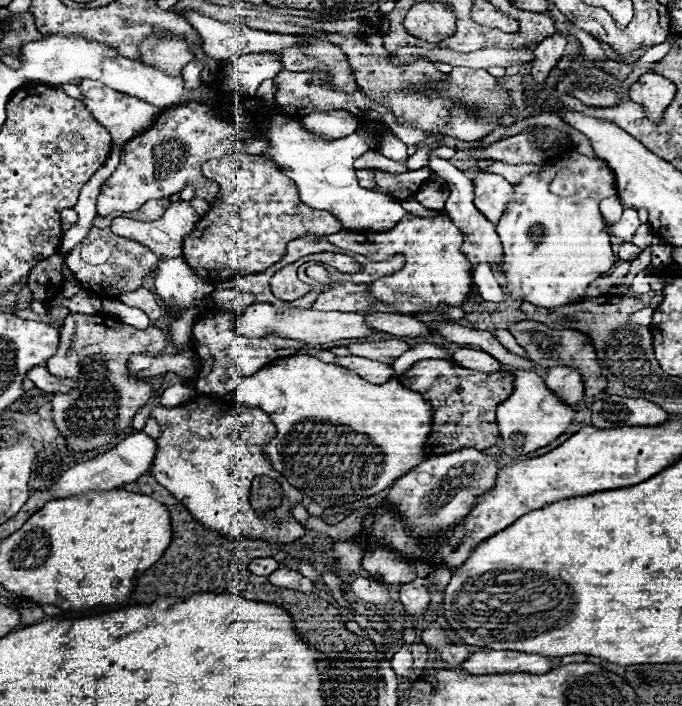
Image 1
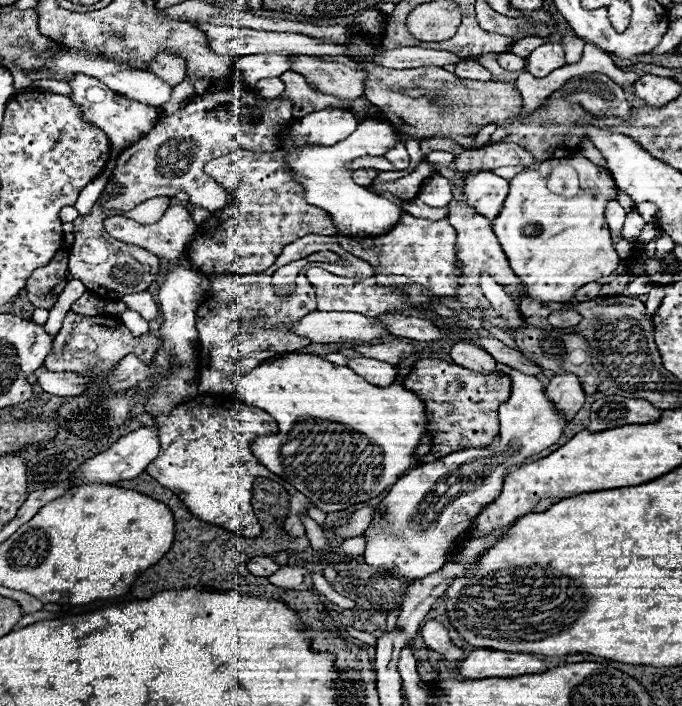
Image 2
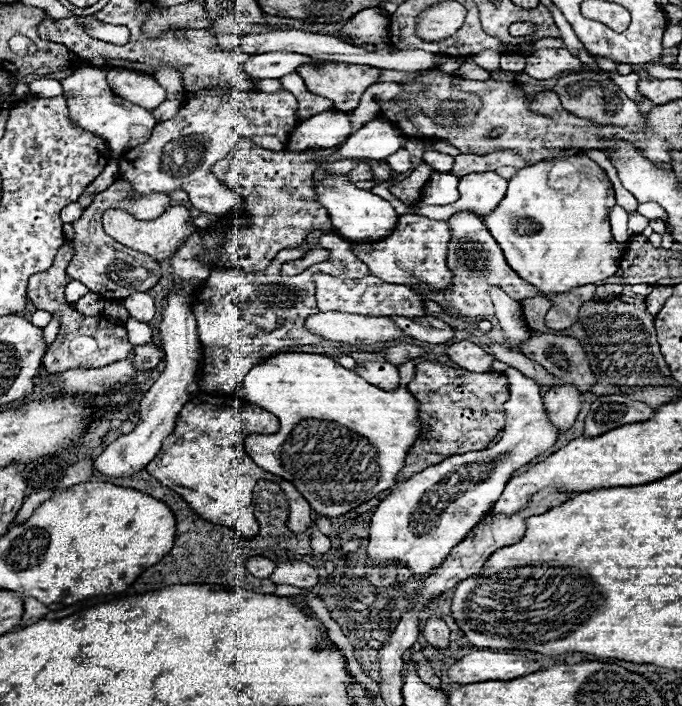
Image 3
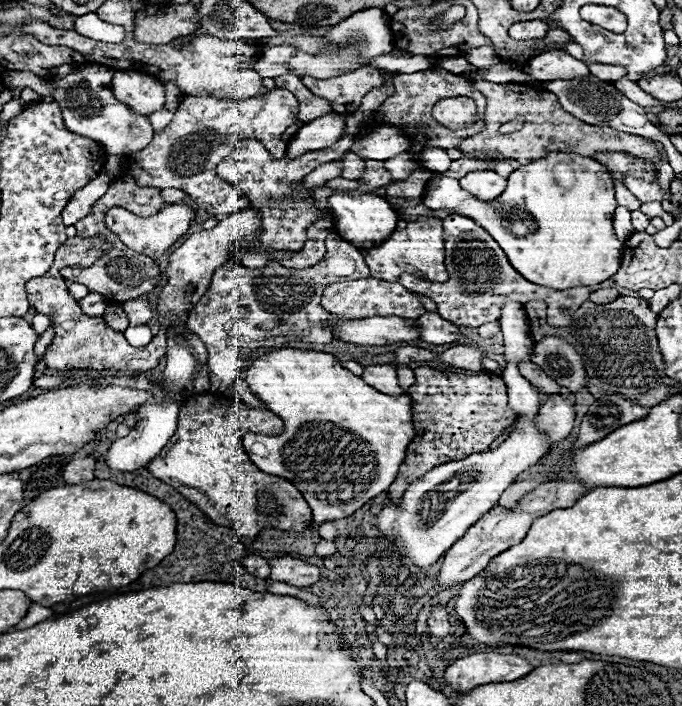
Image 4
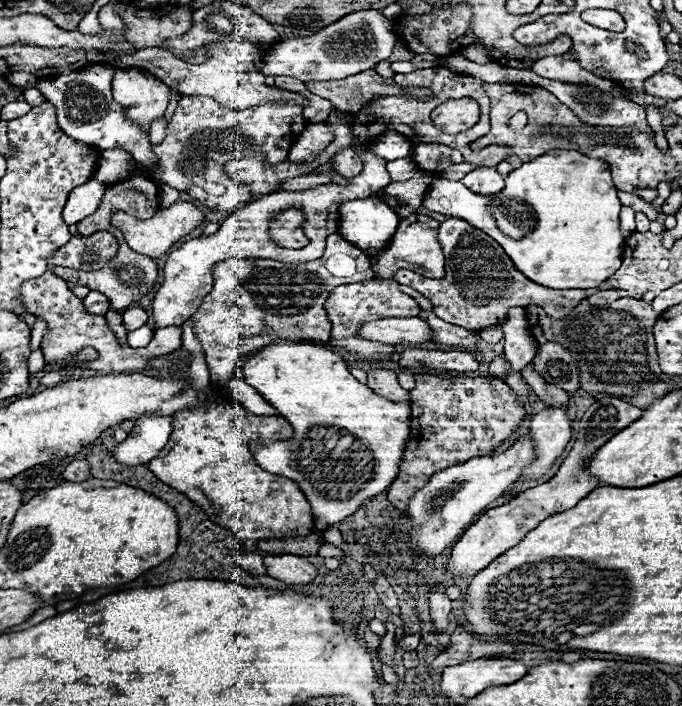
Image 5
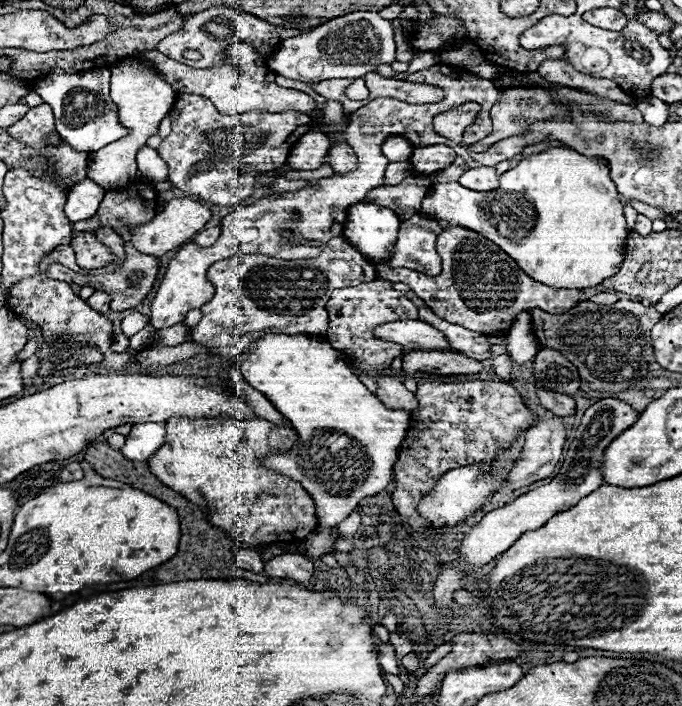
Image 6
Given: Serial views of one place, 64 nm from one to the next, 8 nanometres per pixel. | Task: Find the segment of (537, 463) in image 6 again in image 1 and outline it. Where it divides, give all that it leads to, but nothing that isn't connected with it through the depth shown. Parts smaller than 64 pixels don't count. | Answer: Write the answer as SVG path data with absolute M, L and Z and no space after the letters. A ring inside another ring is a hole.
M552 366L548 370L546 384L570 406L576 406L584 398L582 374L572 366Z

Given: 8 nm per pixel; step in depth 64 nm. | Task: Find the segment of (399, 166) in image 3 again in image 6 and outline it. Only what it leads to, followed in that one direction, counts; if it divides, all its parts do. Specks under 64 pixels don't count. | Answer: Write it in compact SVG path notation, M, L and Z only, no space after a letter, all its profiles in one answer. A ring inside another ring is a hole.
M390 162L384 174L384 184L392 186L392 184L400 184L404 178L408 178L410 172L410 162Z

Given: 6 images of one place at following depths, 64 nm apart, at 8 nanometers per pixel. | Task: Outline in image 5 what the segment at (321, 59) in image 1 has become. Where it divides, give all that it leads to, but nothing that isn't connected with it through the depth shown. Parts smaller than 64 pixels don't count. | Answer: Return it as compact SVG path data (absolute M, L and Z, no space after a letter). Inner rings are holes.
M374 68L348 76L344 80L306 82L306 86L308 90L312 90L312 94L330 100L336 110L348 114L362 110L374 96L394 96L404 92L398 84L394 84L394 80L386 80L380 74L376 74Z

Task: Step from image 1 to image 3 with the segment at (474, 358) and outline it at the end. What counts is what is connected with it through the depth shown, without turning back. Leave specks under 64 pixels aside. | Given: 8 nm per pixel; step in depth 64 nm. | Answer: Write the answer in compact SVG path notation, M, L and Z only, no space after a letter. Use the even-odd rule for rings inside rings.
M462 340L456 342L448 348L448 356L454 364L458 364L464 370L472 370L472 372L488 372L494 370L492 362L494 358L478 344L470 342L470 340Z

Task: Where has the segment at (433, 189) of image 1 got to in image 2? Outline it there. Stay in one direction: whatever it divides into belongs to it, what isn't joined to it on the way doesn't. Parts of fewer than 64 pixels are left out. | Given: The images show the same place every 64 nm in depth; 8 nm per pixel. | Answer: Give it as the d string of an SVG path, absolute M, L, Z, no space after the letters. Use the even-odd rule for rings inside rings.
M432 174L426 182L426 186L422 186L418 200L422 200L424 204L432 206L432 208L444 208L448 206L452 198L452 184L448 182L448 178L440 176L440 174Z

